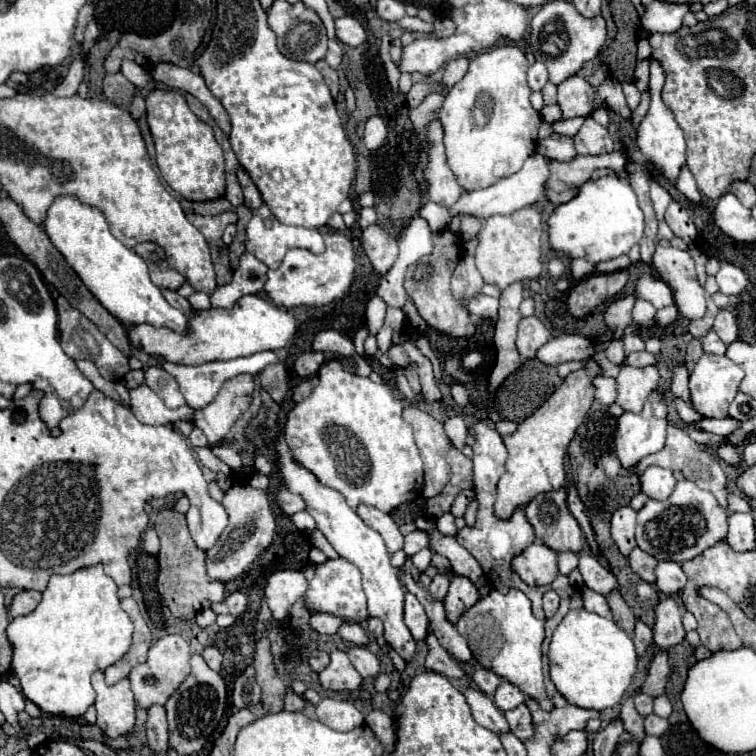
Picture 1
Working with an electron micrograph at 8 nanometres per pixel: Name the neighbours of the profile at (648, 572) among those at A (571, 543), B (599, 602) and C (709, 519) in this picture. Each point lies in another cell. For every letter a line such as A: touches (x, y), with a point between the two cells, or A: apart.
A: apart
B: apart
C: touches (647, 552)

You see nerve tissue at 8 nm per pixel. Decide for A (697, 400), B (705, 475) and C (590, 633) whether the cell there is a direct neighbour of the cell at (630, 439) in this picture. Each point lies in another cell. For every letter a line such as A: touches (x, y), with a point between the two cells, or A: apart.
A: apart
B: touches (655, 452)
C: apart

